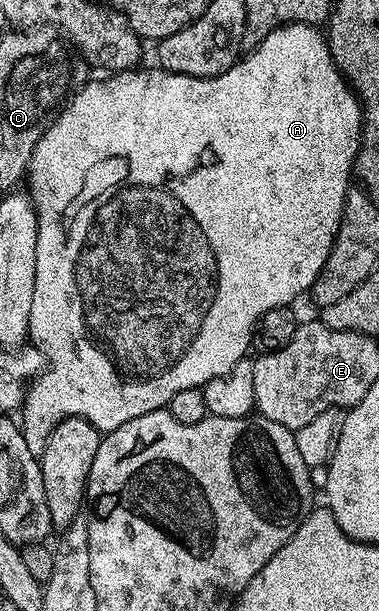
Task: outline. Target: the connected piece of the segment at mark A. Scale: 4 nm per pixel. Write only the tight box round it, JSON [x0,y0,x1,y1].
[19,22,363,456]

